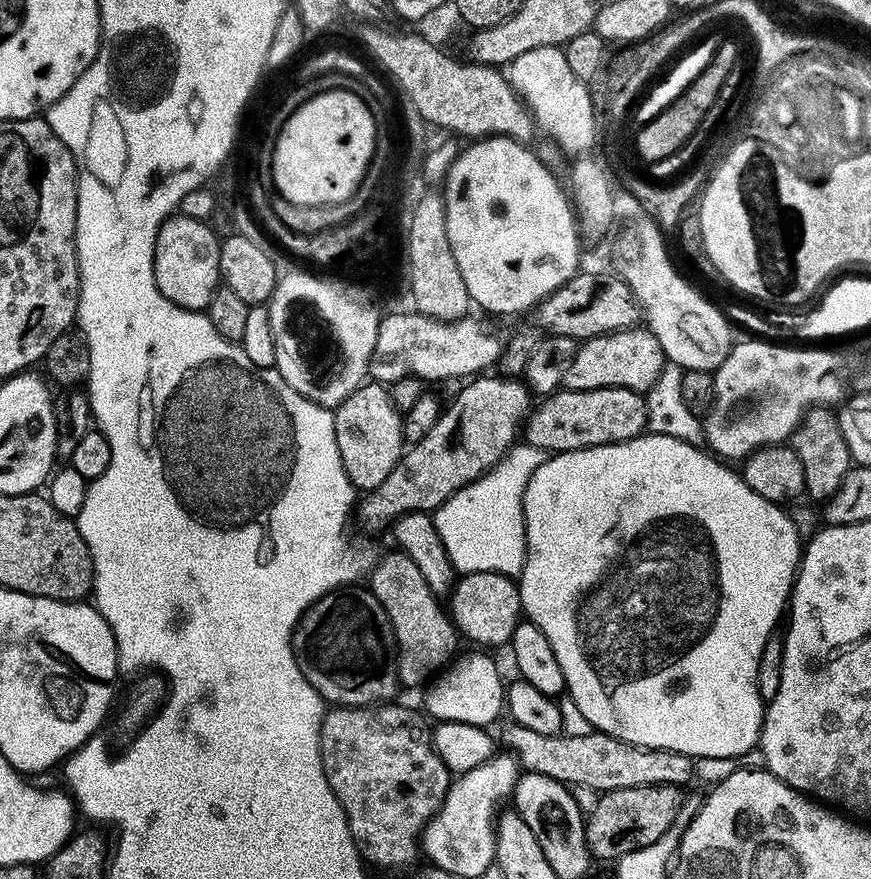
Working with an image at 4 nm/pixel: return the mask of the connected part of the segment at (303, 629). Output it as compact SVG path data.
M345 586L336 589L335 592L328 592L321 600L315 600L309 608L304 611L304 615L300 617L300 623L296 626L296 631L292 634L292 647L296 653L297 660L300 661L300 669L305 678L310 682L310 686L314 686L314 690L320 695L321 700L332 706L341 708L367 708L374 704L386 704L397 699L396 691L401 691L400 683L400 662L396 650L396 636L392 632L392 623L386 614L386 610L382 606L382 602L378 602L378 598L367 587L361 586Z

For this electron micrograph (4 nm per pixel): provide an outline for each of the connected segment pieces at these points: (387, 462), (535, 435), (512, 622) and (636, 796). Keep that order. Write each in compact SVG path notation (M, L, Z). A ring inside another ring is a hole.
M375 382L361 384L335 408L334 434L342 466L353 488L364 494L382 486L406 451L403 415L392 401L391 391Z
M568 388L543 397L531 409L522 436L527 443L543 448L545 453L555 454L603 444L621 444L641 435L647 427L647 402L633 388Z
M469 572L457 579L450 597L450 615L455 624L457 633L468 640L473 640L473 645L487 646L489 649L496 648L499 644L507 645L511 641L516 625L522 619L520 606L520 589L517 581L511 576L504 576L500 572Z
M674 784L630 786L597 795L596 804L584 821L584 845L590 850L593 861L617 862L624 855L658 842L667 832L673 831L676 815L684 804L684 796Z

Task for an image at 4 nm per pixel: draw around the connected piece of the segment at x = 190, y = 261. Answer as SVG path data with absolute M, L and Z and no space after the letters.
M173 214L165 220L163 226L156 235L156 245L154 246L154 278L161 294L170 298L178 306L182 306L191 312L204 312L208 304L215 297L216 291L221 287L220 267L218 258L220 257L221 237L216 236L211 223L186 218L179 214Z

